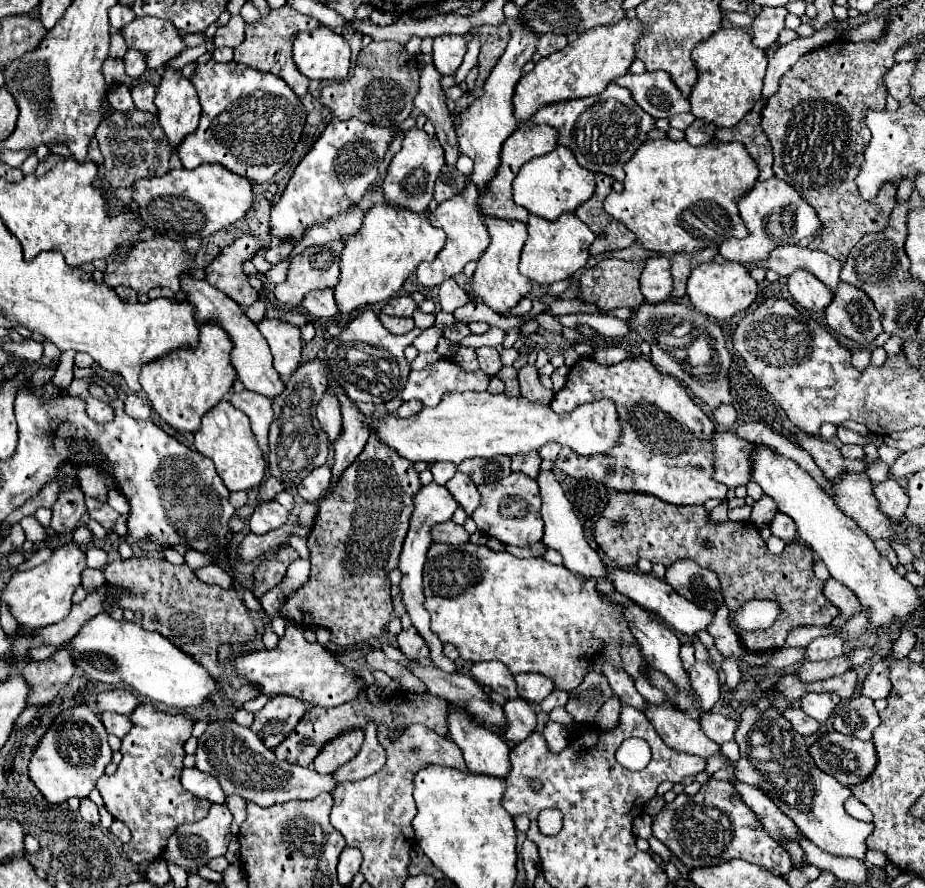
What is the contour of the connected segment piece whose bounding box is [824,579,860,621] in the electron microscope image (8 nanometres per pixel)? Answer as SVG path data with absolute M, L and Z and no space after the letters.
M828 579L824 583L824 595L832 601L832 605L838 607L838 611L840 611L838 617L842 621L848 621L852 615L856 615L860 611L860 603L856 601L856 595L834 579Z

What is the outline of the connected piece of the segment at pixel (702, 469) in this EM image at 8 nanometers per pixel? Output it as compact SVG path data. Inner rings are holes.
M640 355L610 367L584 357L570 369L564 389L552 399L552 409L570 413L578 405L602 397L612 399L618 407L622 423L620 443L606 455L596 457L580 457L572 449L562 447L556 459L558 469L574 479L594 479L614 491L650 493L674 505L704 505L708 499L726 499L728 487L712 479L714 447L710 445L710 435L716 427L678 379L660 373Z

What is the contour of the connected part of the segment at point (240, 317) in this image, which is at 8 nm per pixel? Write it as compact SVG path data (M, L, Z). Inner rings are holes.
M182 275L182 289L188 293L188 303L192 303L196 307L194 317L196 317L198 325L212 321L212 323L218 323L228 333L228 337L234 345L232 353L230 353L230 361L236 369L238 379L244 383L244 389L256 391L270 399L278 397L286 389L286 385L272 367L272 355L270 355L268 343L264 341L258 327L242 313L240 305L236 305L236 301L232 301L228 295L224 295L218 289L214 289L212 285L208 285L208 281L194 281L190 275Z

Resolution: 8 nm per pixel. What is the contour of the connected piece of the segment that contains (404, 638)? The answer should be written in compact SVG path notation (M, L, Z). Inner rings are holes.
M414 627L402 631L396 639L398 639L398 645L400 645L404 655L408 655L408 657L428 657L428 643L420 637L420 633Z

